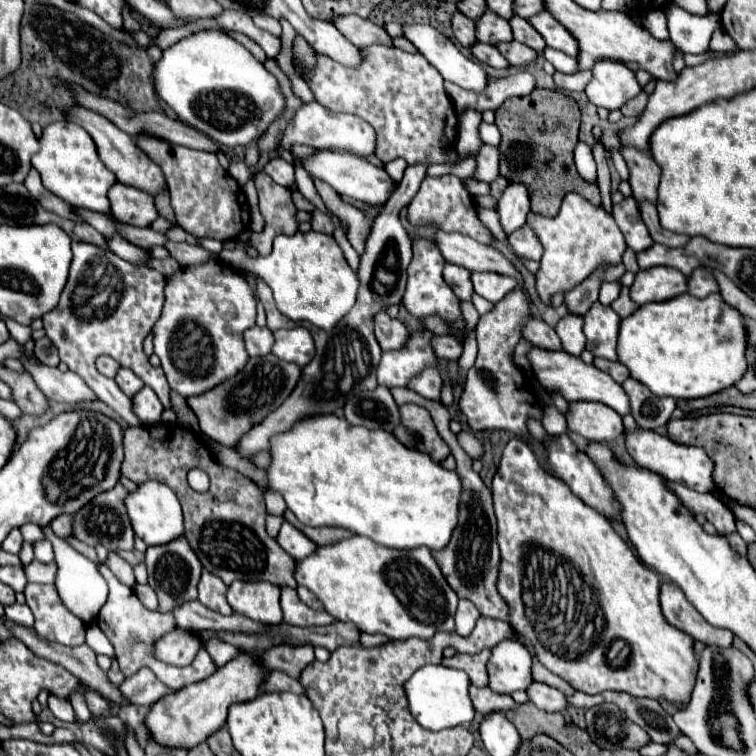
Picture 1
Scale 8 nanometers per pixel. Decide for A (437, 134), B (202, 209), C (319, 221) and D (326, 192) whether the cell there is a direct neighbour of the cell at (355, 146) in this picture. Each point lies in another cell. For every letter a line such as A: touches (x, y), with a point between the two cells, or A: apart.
A: touches (356, 116)
B: apart
C: apart
D: apart

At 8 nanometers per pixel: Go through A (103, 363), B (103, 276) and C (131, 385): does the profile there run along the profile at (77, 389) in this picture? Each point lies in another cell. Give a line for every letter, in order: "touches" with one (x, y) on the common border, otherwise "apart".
A: apart
B: touches (84, 382)
C: apart

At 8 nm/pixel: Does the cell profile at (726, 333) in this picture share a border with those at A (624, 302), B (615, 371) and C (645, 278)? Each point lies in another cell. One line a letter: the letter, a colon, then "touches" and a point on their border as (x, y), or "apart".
A: touches (630, 313)
B: touches (625, 365)
C: touches (663, 300)

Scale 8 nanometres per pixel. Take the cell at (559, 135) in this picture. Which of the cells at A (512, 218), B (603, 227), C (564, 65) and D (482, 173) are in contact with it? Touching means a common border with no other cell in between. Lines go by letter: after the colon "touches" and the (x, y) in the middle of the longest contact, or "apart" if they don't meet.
A: touches (527, 192)
B: touches (583, 197)
C: apart
D: touches (498, 160)

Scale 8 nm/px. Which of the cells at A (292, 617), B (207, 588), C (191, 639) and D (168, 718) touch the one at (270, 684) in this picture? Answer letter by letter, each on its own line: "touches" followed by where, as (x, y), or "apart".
A: apart
B: apart
C: apart
D: touches (263, 681)

